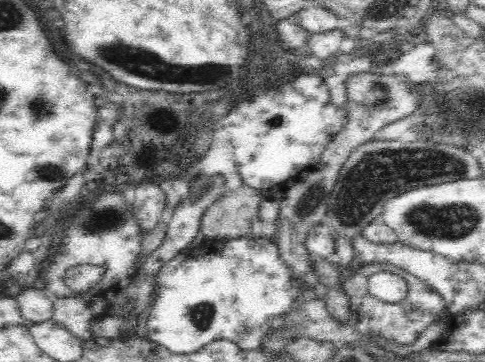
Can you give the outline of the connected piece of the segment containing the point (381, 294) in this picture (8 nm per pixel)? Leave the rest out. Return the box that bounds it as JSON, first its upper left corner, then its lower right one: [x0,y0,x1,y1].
[368,271,407,303]

